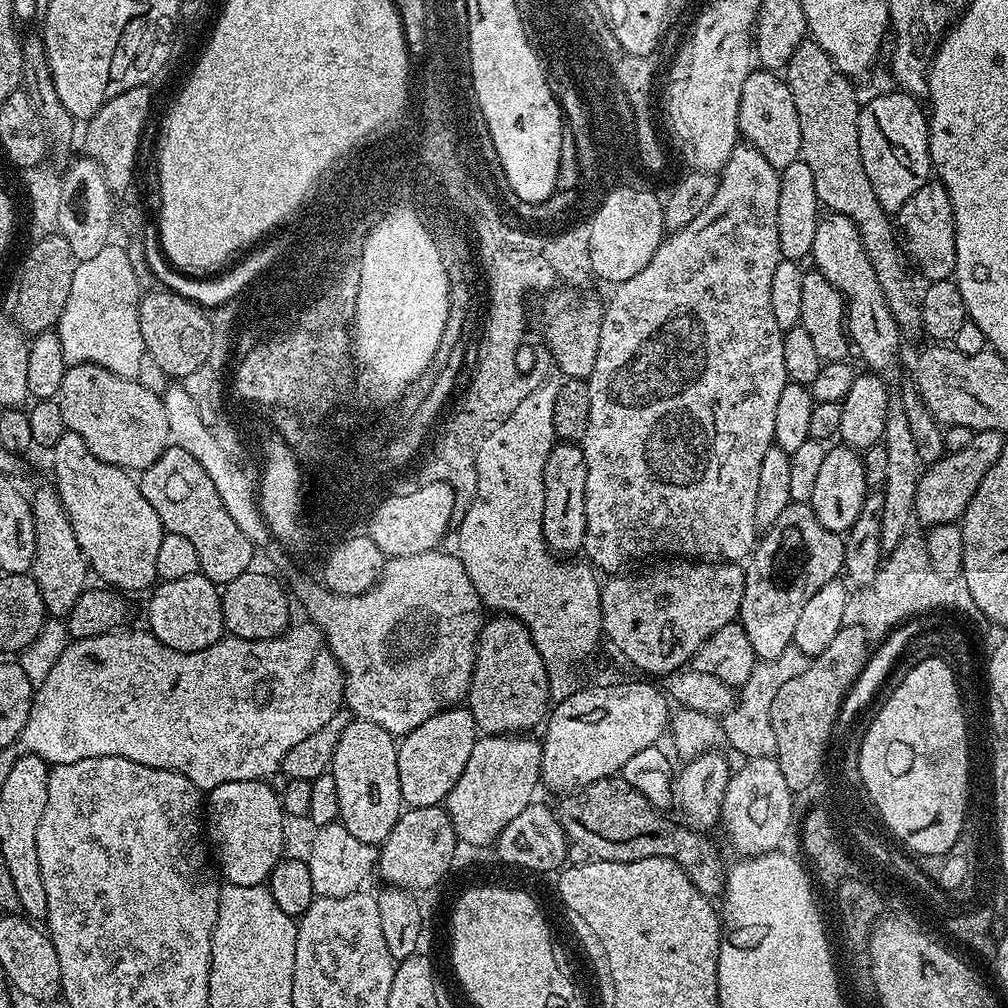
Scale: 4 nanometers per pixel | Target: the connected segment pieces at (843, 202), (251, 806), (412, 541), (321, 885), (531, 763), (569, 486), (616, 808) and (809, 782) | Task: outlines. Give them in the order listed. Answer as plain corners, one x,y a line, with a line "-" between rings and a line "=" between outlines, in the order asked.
806,38
798,50
794,50
786,79
790,94
794,94
794,110
798,110
798,126
802,130
800,155
814,174
814,190
818,190
821,205
828,212
848,216
855,222
866,258
870,258
870,266
874,266
890,314
894,314
894,322
901,333
919,333
922,329
921,293
918,288
916,292
916,284
908,273
909,265
893,217
878,202
874,186
870,186
870,178
866,178
866,166
862,166
862,154
858,150
858,118
862,104
856,101
853,81
836,69
826,50
811,38
=
264,780
226,782
207,793
202,816
206,821
206,840
215,859
216,856
220,859
221,869
219,868
219,871
222,876
222,871
224,871
225,877
223,876
223,879
229,884
237,884
238,886
263,885
267,881
268,875
274,870
276,863
285,855
284,823
286,823
286,817
284,808
280,805
277,789
272,789
=
435,483
432,488
423,485
418,493
403,499
389,500
376,513
374,546
386,558
397,556
406,558
410,554
422,554
439,549
448,532
448,527
453,527
454,517
457,515
458,506
454,502
448,485
=
339,821
319,825
315,831
306,859
316,895
330,898
349,897
350,894
365,889
366,882
377,869
379,849
375,845
359,841
=
505,734
503,736
481,735
477,739
474,750
470,750
470,762
466,762
466,770
462,770
462,778
458,778
458,782
454,782
454,790
450,790
446,801
446,809
450,816
450,822
456,831
456,839
462,843
473,843
474,846
487,849
489,846
495,845
497,838
502,834
502,830
506,830
506,826
510,826
510,822
514,822
514,818
518,818
518,814
522,814
522,810
526,810
528,804
533,803
536,792
536,784
541,783
540,767
542,766
542,744
539,739
531,740
533,737
528,734
=
576,442
553,443
544,467
544,505
542,530
553,553
579,553
586,534
586,458
583,447
=
619,775
607,776
598,782
590,782
577,792
569,792
559,797
560,805
555,805
554,811
560,824
564,827
569,841
582,842
586,846
589,857
610,862
634,862
642,858
665,856
692,877
694,886
702,890
702,894
709,898
716,898
723,893
726,887
726,863
720,857
720,852
704,836
699,836
699,831
687,823
675,824
661,809
652,805
634,786
621,779
=
862,626
840,628
830,646
809,659
802,674
783,683
770,705
770,723
777,743
774,759
782,770
782,778
786,778
786,786
790,786
794,794
816,784
815,774
824,738
834,730
844,699
862,674
870,655
866,648
866,632

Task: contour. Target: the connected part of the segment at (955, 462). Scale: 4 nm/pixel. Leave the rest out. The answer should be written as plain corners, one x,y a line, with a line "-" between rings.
974,432
974,442
957,452
949,452
936,464
929,464
923,469
918,492
916,494
915,519
924,526
934,524
950,524
963,517
970,498
978,490
982,478
986,478
986,470
998,462
1002,450
1006,446
1003,432

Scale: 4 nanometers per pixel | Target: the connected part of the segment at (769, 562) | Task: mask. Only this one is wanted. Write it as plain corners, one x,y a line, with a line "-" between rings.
791,502
786,506
777,520
757,539
756,546
744,568
744,593
740,603
738,623
746,630
746,638
750,638
750,646
754,646
757,661
776,659
782,654
782,650
792,644
798,617
806,607
807,600
821,586
826,586
826,582
837,579
843,567
844,542
841,533
826,530
826,526
818,522
811,503

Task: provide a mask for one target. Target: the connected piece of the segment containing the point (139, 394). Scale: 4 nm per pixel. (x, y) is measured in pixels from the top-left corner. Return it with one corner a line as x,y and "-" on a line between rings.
96,364
65,367
58,399
65,429
78,434
78,438
86,442
86,450
110,466
139,474
146,471
170,447
170,422
166,422
166,406
161,393
146,390
146,386
142,386
137,379
120,377

